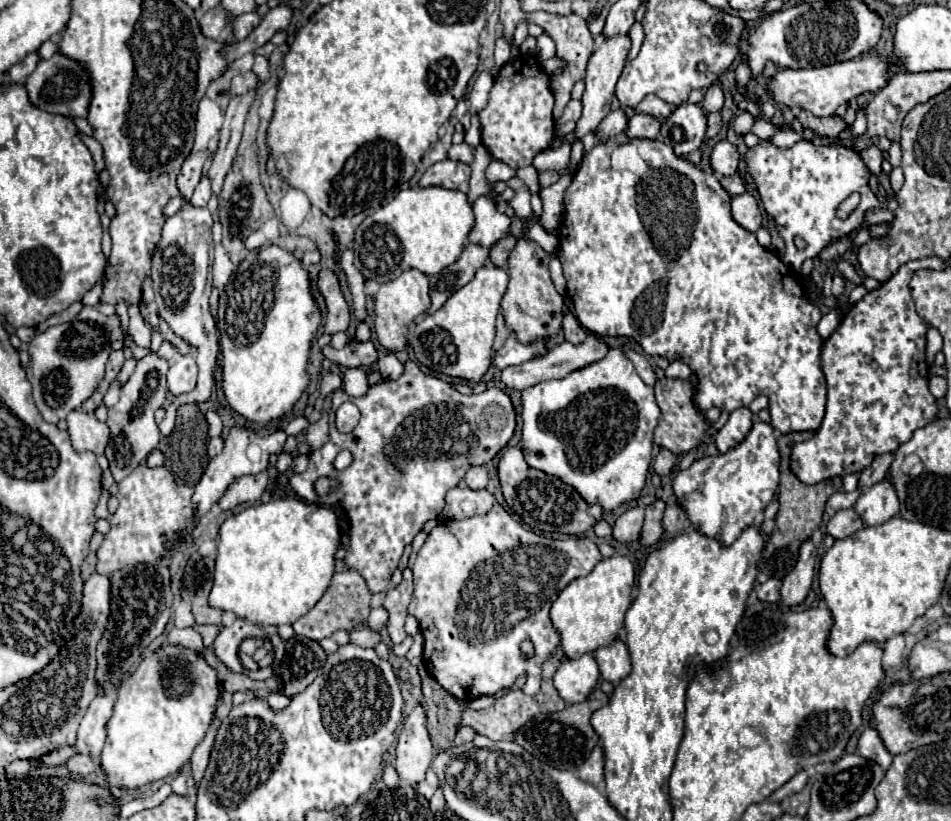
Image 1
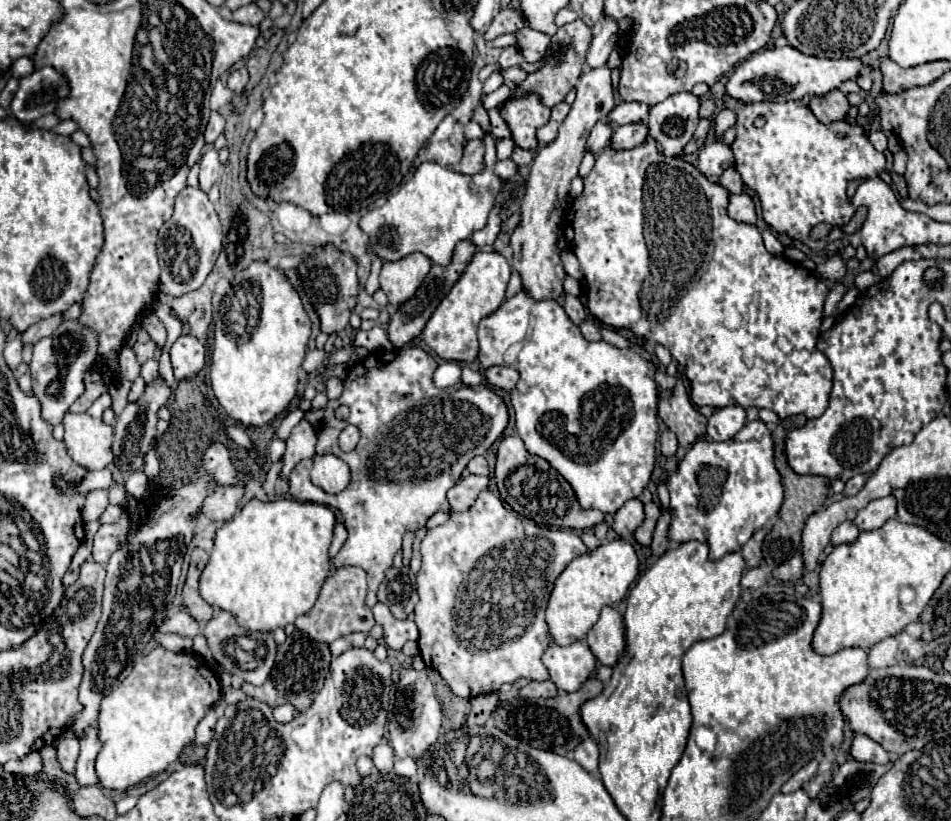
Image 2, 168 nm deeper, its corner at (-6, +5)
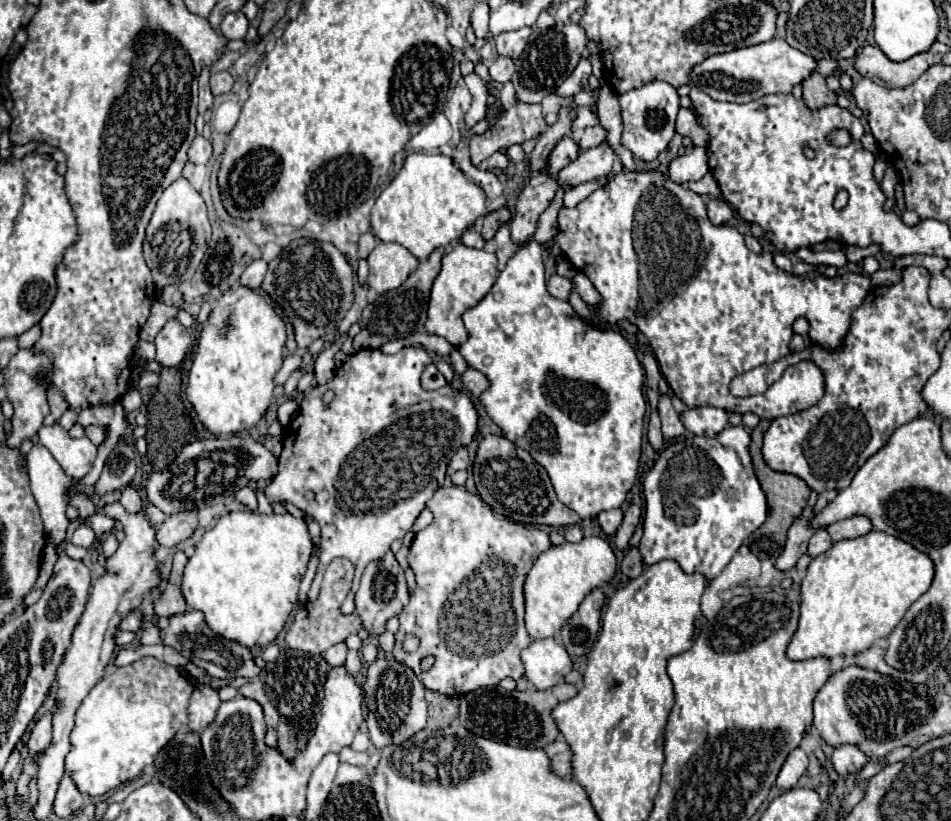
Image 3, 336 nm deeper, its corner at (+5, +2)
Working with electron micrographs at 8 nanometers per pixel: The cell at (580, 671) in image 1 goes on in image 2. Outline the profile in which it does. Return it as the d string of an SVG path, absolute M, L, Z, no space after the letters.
M574 641L566 647L550 643L542 655L542 663L560 693L572 693L596 671L596 657L586 649L584 641Z

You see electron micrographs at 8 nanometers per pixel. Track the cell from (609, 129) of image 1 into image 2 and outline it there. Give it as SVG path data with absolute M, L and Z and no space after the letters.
M598 121L590 129L590 135L586 139L586 151L594 153L594 155L600 153L610 143L610 135L612 135L612 127L606 125L606 121Z

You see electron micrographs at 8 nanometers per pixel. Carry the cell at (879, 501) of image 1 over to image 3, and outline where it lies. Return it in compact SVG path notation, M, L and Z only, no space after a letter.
M853 516L853 518L847 518L847 520L839 520L839 522L835 522L835 524L831 524L827 528L833 542L865 536L871 530L873 530L873 524L871 524L871 520L867 516Z

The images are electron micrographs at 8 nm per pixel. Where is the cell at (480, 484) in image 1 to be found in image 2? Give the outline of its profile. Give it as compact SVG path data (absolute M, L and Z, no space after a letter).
M482 455L472 457L466 469L468 469L468 473L474 473L474 475L488 475L488 463Z

